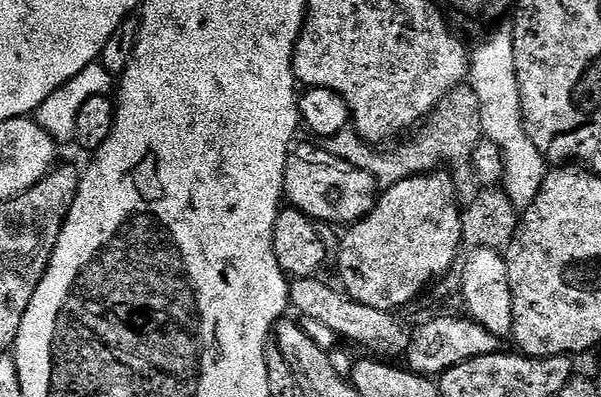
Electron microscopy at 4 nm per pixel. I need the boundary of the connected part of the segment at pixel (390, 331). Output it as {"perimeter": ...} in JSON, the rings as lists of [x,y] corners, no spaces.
{"perimeter":[[[319,277],[295,279],[289,287],[289,303],[292,308],[296,307],[300,311],[300,316],[319,321],[322,325],[328,326],[335,337],[340,340],[348,339],[349,342],[364,347],[367,350],[364,352],[372,356],[395,361],[405,355],[410,344],[409,327],[395,316],[398,314],[379,305],[358,303],[342,290],[334,291],[329,284],[322,283]]]}

